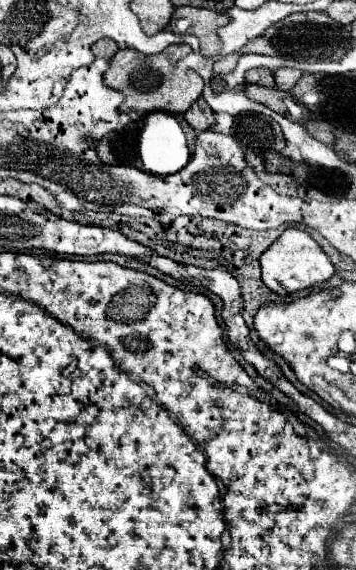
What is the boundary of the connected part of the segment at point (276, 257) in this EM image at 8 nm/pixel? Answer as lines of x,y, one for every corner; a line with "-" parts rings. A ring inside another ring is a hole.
289,227
261,255
261,271
263,271
263,283
271,291
275,291
279,295
289,295
297,289
315,287
317,283
327,281
335,273
335,267
329,261
329,257
323,253
323,249
311,239
311,235
307,231
297,229
297,227

